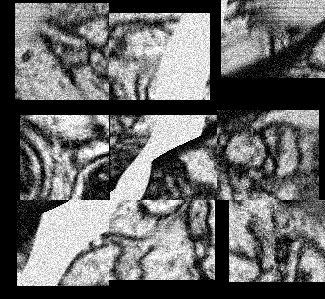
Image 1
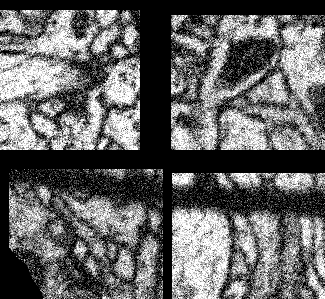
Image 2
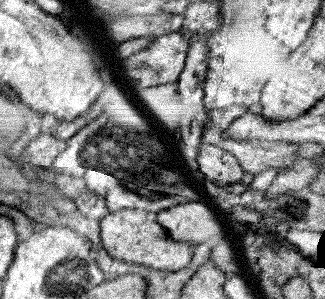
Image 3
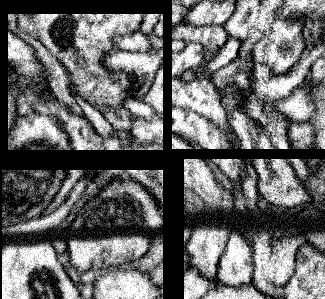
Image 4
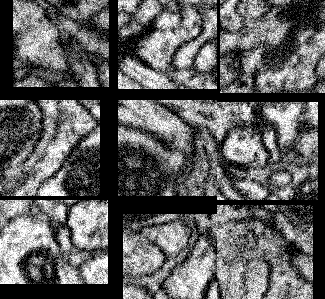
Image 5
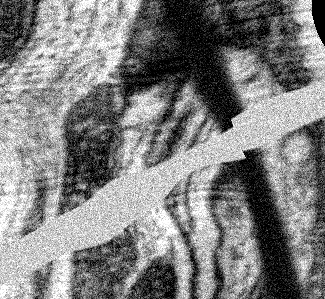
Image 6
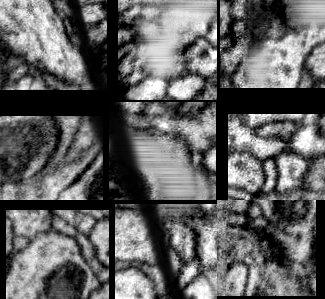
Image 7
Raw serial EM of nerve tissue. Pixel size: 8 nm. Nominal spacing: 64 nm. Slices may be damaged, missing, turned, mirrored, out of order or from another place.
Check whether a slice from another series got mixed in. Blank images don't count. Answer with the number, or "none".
6

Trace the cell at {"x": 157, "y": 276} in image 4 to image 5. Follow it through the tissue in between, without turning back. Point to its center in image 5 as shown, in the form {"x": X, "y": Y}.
{"x": 162, "y": 298}

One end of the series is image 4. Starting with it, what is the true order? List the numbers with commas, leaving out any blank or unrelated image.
4, 5, 7, 1, 3, 2

